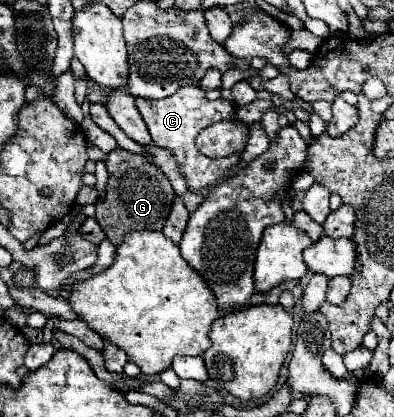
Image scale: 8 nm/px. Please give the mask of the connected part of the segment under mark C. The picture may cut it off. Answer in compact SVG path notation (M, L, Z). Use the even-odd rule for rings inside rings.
M195 85L195 87L181 87L175 95L167 97L167 99L159 99L159 101L137 99L137 109L139 109L139 113L141 113L149 133L153 137L153 145L173 151L173 155L175 155L175 159L187 179L189 189L201 191L201 189L213 187L221 181L221 177L223 179L229 177L233 167L239 165L239 161L241 161L239 153L229 155L227 159L209 159L203 153L199 153L199 149L195 149L195 137L199 135L199 131L203 127L209 127L211 123L217 123L223 119L231 119L233 111L235 111L233 103L229 103L225 99L209 101L205 97L205 91Z

